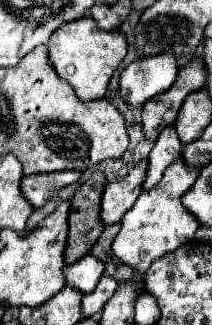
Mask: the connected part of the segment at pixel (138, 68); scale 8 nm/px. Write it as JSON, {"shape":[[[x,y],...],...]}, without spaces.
{"shape":[[[171,55],[137,59],[123,69],[119,79],[119,95],[129,107],[143,107],[151,97],[173,85],[177,71],[177,63]]]}

